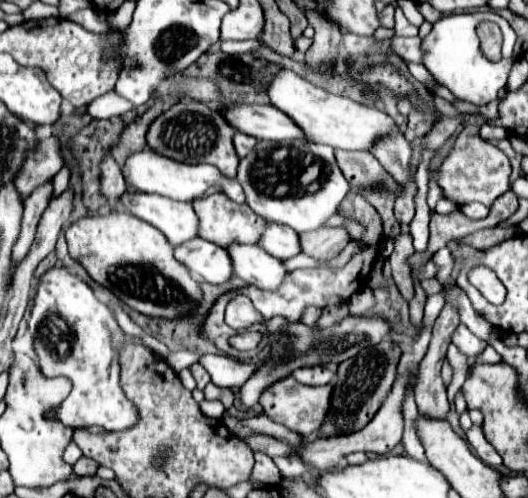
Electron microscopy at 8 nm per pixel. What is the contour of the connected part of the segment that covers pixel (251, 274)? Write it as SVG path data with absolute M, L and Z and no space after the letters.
M232 243L226 247L232 259L232 271L236 277L244 279L248 285L256 285L260 289L276 289L286 277L286 269L276 257L270 257L258 245L238 245Z

